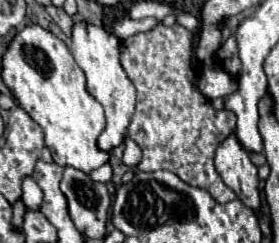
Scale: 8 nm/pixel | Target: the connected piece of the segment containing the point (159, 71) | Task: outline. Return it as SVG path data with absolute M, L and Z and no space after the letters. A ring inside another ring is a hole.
M159 22L149 32L135 34L121 42L121 66L125 68L129 80L135 84L137 90L137 110L127 128L127 136L143 150L143 160L139 162L141 172L155 172L155 170L169 170L177 174L183 182L205 188L217 202L229 202L235 198L235 192L225 186L221 176L213 166L217 146L233 134L235 116L229 110L215 110L209 100L199 92L195 86L195 74L191 66L193 58L193 34L183 28L181 24L165 26Z

